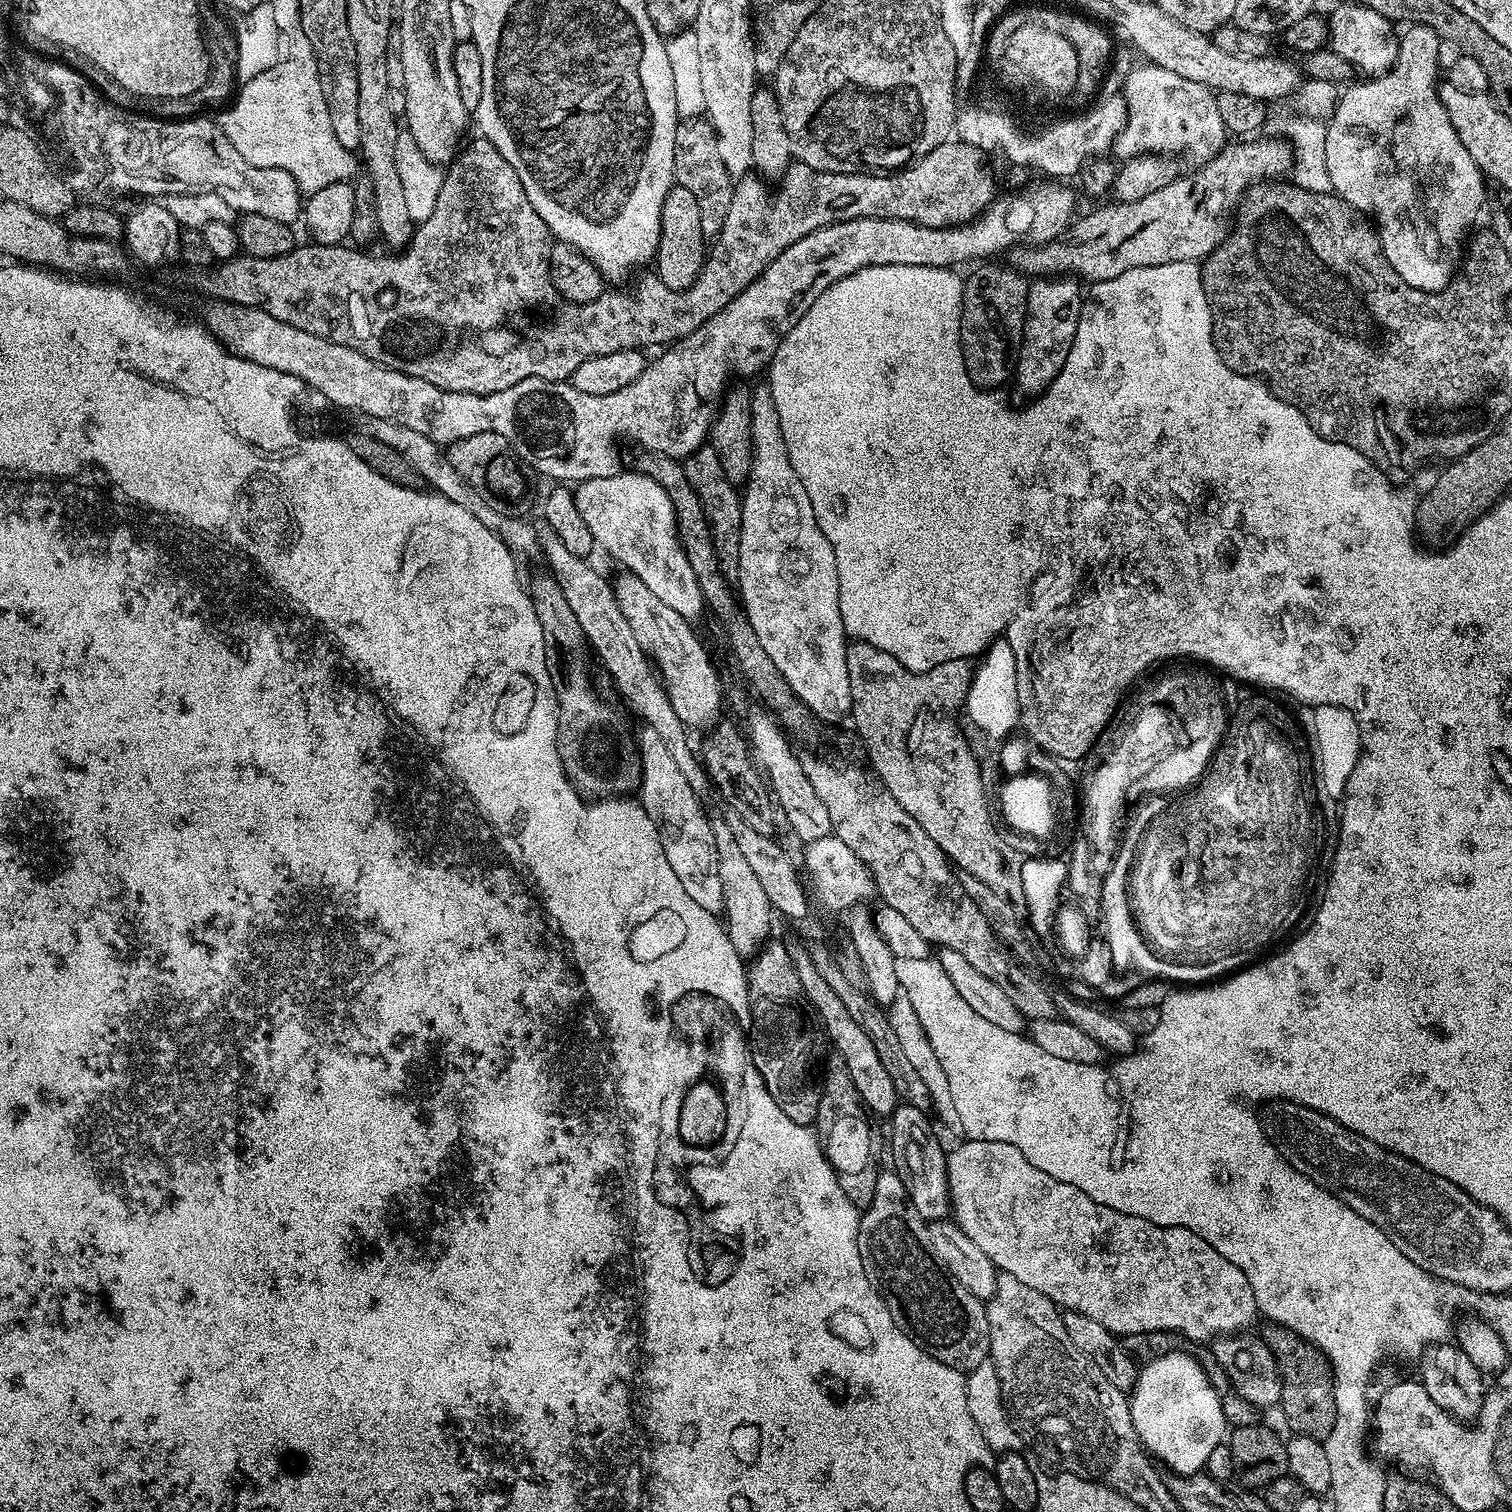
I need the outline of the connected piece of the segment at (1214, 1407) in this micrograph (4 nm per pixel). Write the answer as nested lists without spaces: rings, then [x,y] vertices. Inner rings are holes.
[[[1180,1351],[1147,1361],[1139,1369],[1130,1396],[1132,1421],[1141,1445],[1157,1461],[1165,1460],[1175,1475],[1195,1476],[1207,1465],[1214,1446],[1225,1439],[1226,1421],[1221,1393],[1208,1381],[1201,1361]]]

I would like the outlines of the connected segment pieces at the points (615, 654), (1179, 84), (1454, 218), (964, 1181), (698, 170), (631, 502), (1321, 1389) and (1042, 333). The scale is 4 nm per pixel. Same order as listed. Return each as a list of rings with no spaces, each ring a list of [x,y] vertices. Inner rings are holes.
[[[541,523],[536,532],[542,558],[548,562],[550,575],[556,579],[558,586],[562,586],[562,594],[566,594],[566,602],[570,602],[570,610],[574,610],[578,626],[582,626],[587,647],[596,651],[597,658],[604,663],[609,678],[616,683],[616,688],[624,695],[625,702],[644,719],[643,723],[647,727],[658,733],[658,738],[662,738],[666,750],[670,750],[670,758],[674,758],[678,770],[682,770],[686,777],[686,782],[690,782],[690,786],[698,794],[703,793],[703,788],[707,789],[710,781],[701,757],[688,741],[689,729],[685,728],[682,718],[678,718],[678,714],[674,712],[674,706],[670,706],[663,679],[642,650],[638,638],[634,638],[634,630],[630,630],[630,622],[626,622],[626,614],[622,614],[618,606],[615,587],[598,569],[591,568],[585,557],[570,554],[562,538],[558,538],[558,534],[554,534],[548,524]]]
[[[1147,62],[1141,63],[1141,68],[1136,68],[1128,77],[1125,78],[1124,84],[1122,83],[1122,93],[1125,98],[1125,104],[1128,107],[1128,120],[1127,127],[1140,128],[1140,149],[1139,151],[1144,154],[1177,154],[1176,152],[1185,152],[1186,155],[1192,156],[1193,165],[1201,166],[1208,163],[1209,160],[1215,158],[1224,149],[1226,141],[1229,139],[1230,133],[1224,129],[1222,122],[1222,114],[1218,114],[1218,102],[1216,101],[1217,93],[1213,92],[1202,82],[1190,82],[1190,78],[1182,78],[1178,74],[1174,74],[1174,70],[1166,70],[1157,64],[1149,64]]]
[[[1408,26],[1408,28],[1403,30],[1402,35],[1399,37],[1400,39],[1400,49],[1398,50],[1396,64],[1393,65],[1391,69],[1383,76],[1377,76],[1375,78],[1365,79],[1365,84],[1356,84],[1353,83],[1351,86],[1353,88],[1345,87],[1343,91],[1339,93],[1339,100],[1336,102],[1336,107],[1333,109],[1330,115],[1330,119],[1327,121],[1327,129],[1328,133],[1326,134],[1326,169],[1327,173],[1330,174],[1330,182],[1332,183],[1331,191],[1335,193],[1335,195],[1340,196],[1346,202],[1350,202],[1350,206],[1354,206],[1358,211],[1367,214],[1374,221],[1375,227],[1378,229],[1380,233],[1380,241],[1382,242],[1382,246],[1384,247],[1384,253],[1386,254],[1386,258],[1390,262],[1390,266],[1394,266],[1394,270],[1396,273],[1406,281],[1410,285],[1411,288],[1417,288],[1418,290],[1422,290],[1423,292],[1440,292],[1443,290],[1448,283],[1454,278],[1454,273],[1458,268],[1458,261],[1462,256],[1462,248],[1460,252],[1460,239],[1464,236],[1464,231],[1467,230],[1468,227],[1471,226],[1472,223],[1476,220],[1476,215],[1480,212],[1480,207],[1484,204],[1484,184],[1486,185],[1486,177],[1483,172],[1481,172],[1478,165],[1475,164],[1474,158],[1470,156],[1470,152],[1466,150],[1465,146],[1462,146],[1462,141],[1458,138],[1458,133],[1454,130],[1454,126],[1451,125],[1450,117],[1446,114],[1445,106],[1442,106],[1442,102],[1439,101],[1439,90],[1437,88],[1438,85],[1438,77],[1436,75],[1442,72],[1440,63],[1438,62],[1438,46],[1440,45],[1441,39],[1438,34],[1434,34],[1434,30],[1430,30],[1429,28],[1425,28],[1423,26]]]
[[[965,1139],[963,1143],[947,1153],[951,1219],[960,1227],[962,1234],[966,1234],[966,1238],[971,1238],[982,1249],[986,1258],[990,1258],[990,1262],[996,1269],[1006,1274],[1014,1274],[1014,1278],[1026,1282],[1026,1286],[1034,1286],[1034,1290],[1046,1294],[1046,1298],[1050,1298],[1061,1309],[1084,1314],[1120,1338],[1143,1332],[1171,1332],[1180,1338],[1185,1336],[1188,1340],[1211,1342],[1218,1336],[1243,1333],[1245,1330],[1251,1329],[1248,1327],[1255,1320],[1258,1320],[1254,1290],[1250,1290],[1250,1282],[1246,1282],[1246,1274],[1242,1274],[1242,1270],[1238,1270],[1238,1266],[1234,1266],[1234,1262],[1222,1258],[1222,1254],[1218,1254],[1218,1250],[1214,1246],[1210,1246],[1210,1242],[1206,1242],[1204,1236],[1194,1234],[1185,1228],[1158,1226],[1146,1218],[1138,1218],[1130,1214],[1122,1214],[1118,1210],[1110,1210],[1110,1206],[1102,1206],[1098,1202],[1094,1202],[1094,1198],[1090,1198],[1090,1194],[1086,1194],[1078,1186],[1070,1186],[1070,1182],[1066,1182],[1059,1175],[1051,1176],[1046,1169],[1031,1164],[1027,1160],[1028,1156],[1025,1150],[1010,1142]]]
[[[684,118],[677,123],[674,134],[674,180],[679,187],[690,190],[698,201],[704,237],[719,236],[722,222],[726,222],[726,210],[730,210],[734,178],[729,175],[718,154],[716,131],[707,118]]]
[[[622,470],[617,476],[610,478],[590,478],[579,481],[575,485],[574,495],[578,514],[582,514],[582,519],[586,521],[586,526],[590,530],[593,541],[600,544],[623,566],[627,571],[633,572],[666,606],[673,610],[678,610],[682,618],[689,622],[696,622],[700,615],[705,615],[706,601],[702,590],[698,586],[698,578],[694,574],[694,566],[686,558],[684,549],[680,543],[680,532],[676,529],[676,511],[670,502],[670,494],[654,482],[654,478],[645,476],[639,470]]]
[[[1279,1326],[1271,1329],[1272,1337],[1267,1337],[1266,1343],[1274,1354],[1278,1374],[1282,1382],[1282,1394],[1278,1405],[1279,1411],[1284,1411],[1291,1430],[1298,1436],[1309,1436],[1321,1442],[1325,1441],[1334,1427],[1335,1408],[1337,1401],[1332,1391],[1332,1367],[1316,1347],[1308,1344],[1295,1332]]]
[[[1051,277],[1035,279],[1030,285],[1027,298],[1027,319],[1023,326],[1023,338],[1020,340],[1019,354],[1016,356],[1016,364],[1013,368],[1012,387],[1014,386],[1014,394],[1020,399],[1017,401],[1026,402],[1040,396],[1045,389],[1049,387],[1056,380],[1058,374],[1063,372],[1066,364],[1066,358],[1069,357],[1069,352],[1073,348],[1074,338],[1077,336],[1077,328],[1080,325],[1081,310],[1084,305],[1084,298],[1082,298],[1081,283],[1073,277]]]

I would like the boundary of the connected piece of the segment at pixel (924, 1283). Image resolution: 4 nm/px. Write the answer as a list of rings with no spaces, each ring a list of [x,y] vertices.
[[[881,1170],[878,1180],[874,1182],[874,1198],[863,1209],[858,1230],[858,1254],[863,1275],[870,1284],[875,1284],[880,1297],[890,1310],[890,1318],[909,1336],[926,1354],[938,1358],[946,1366],[969,1374],[978,1365],[989,1359],[990,1326],[985,1301],[974,1298],[966,1286],[959,1284],[953,1276],[938,1262],[934,1250],[930,1246],[928,1224],[911,1204],[906,1187],[901,1178],[893,1170]]]

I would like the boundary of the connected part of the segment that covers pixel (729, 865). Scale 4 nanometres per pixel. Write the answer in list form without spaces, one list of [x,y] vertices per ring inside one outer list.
[[[713,819],[712,833],[714,846],[718,850],[718,870],[724,890],[722,916],[726,921],[728,937],[740,957],[752,958],[765,944],[769,943],[771,936],[768,935],[772,932],[774,909],[770,898],[766,898],[766,890],[762,890],[754,870],[747,864],[746,857],[738,846],[738,838],[734,838],[729,821]]]

